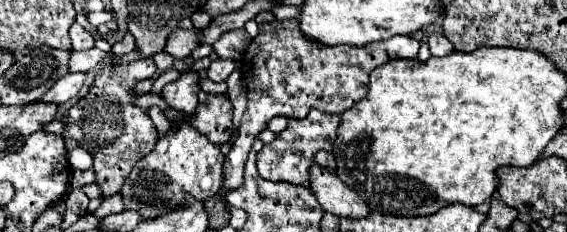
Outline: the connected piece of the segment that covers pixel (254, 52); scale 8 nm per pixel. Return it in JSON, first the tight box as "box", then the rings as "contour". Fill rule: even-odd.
{"box":[221,19,421,195],"contour":[[[299,19],[271,21],[271,23],[259,25],[259,35],[255,39],[251,39],[251,43],[243,55],[241,73],[243,73],[243,81],[247,85],[249,105],[241,119],[239,137],[235,139],[235,149],[231,149],[231,153],[225,157],[225,191],[221,191],[221,195],[225,195],[229,189],[241,187],[243,169],[245,169],[245,161],[251,151],[251,145],[257,139],[257,135],[265,129],[269,119],[273,119],[277,115],[303,119],[309,113],[309,109],[313,109],[313,107],[327,111],[327,113],[345,113],[349,107],[353,107],[357,101],[361,101],[365,97],[365,91],[369,87],[369,73],[375,67],[379,67],[391,59],[413,59],[413,57],[417,57],[419,45],[421,43],[417,39],[413,39],[411,35],[395,35],[393,39],[385,39],[381,43],[367,43],[365,47],[349,47],[349,45],[325,47],[323,43],[307,39],[301,33]]]}

